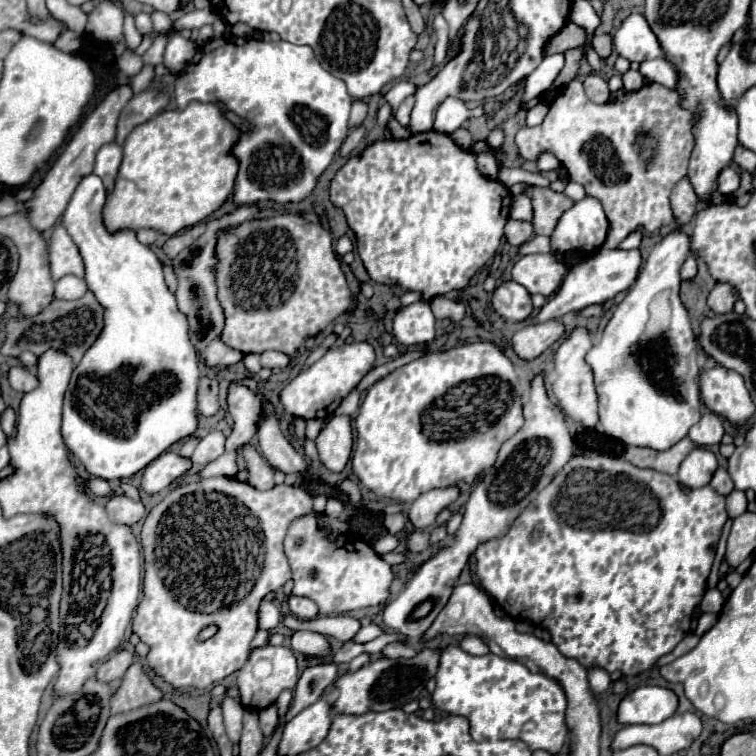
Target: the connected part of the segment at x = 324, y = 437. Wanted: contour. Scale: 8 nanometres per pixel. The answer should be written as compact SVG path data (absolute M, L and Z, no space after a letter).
M333 416L319 432L317 452L321 464L331 472L341 472L351 458L351 418L349 416Z

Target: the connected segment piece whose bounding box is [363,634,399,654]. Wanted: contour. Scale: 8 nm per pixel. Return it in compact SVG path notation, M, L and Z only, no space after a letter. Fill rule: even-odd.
M383 634L383 636L379 636L377 640L363 644L363 652L367 652L367 654L377 654L377 652L381 652L381 650L383 650L383 646L385 646L385 644L389 644L389 642L397 640L397 638L399 638L397 634Z

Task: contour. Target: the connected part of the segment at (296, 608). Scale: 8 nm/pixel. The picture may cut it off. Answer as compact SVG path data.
M289 596L289 610L303 620L313 620L319 616L319 606L311 598L303 596Z

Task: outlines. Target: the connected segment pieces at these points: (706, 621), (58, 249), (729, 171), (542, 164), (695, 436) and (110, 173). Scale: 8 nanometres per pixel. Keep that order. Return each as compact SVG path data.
M703 613L698 619L698 624L694 633L699 637L702 636L705 632L707 632L707 630L716 624L717 620L717 614Z
M57 226L51 234L49 262L51 262L51 276L55 282L67 274L83 278L83 260L79 256L73 238L63 226Z
M731 166L725 168L719 174L719 192L725 196L731 196L739 188L739 180L741 180L741 174L737 168L731 168Z
M545 152L543 156L539 156L539 160L537 160L537 166L539 166L539 170L541 170L541 172L555 170L555 168L559 166L559 160L557 160L555 156L551 156L549 152Z
M707 412L701 416L699 424L695 424L689 430L689 438L697 444L697 446L713 446L719 444L723 436L723 422L717 414Z
M115 142L105 144L97 152L97 160L95 160L95 170L93 172L103 180L103 186L107 190L113 188L113 182L115 182L115 176L117 176L119 164L121 164L121 158L123 158L123 150Z

